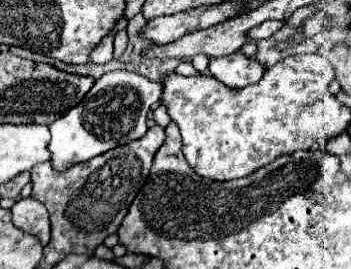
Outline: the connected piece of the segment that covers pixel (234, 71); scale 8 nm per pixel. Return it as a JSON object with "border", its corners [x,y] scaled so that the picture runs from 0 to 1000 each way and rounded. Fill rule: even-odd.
{"border":[[[678,190],[661,204],[644,204],[644,212],[598,219],[593,257],[598,257],[604,286],[615,286],[621,301],[632,301],[638,316],[667,323],[667,331],[735,309],[758,264],[735,227],[701,212]]]}

